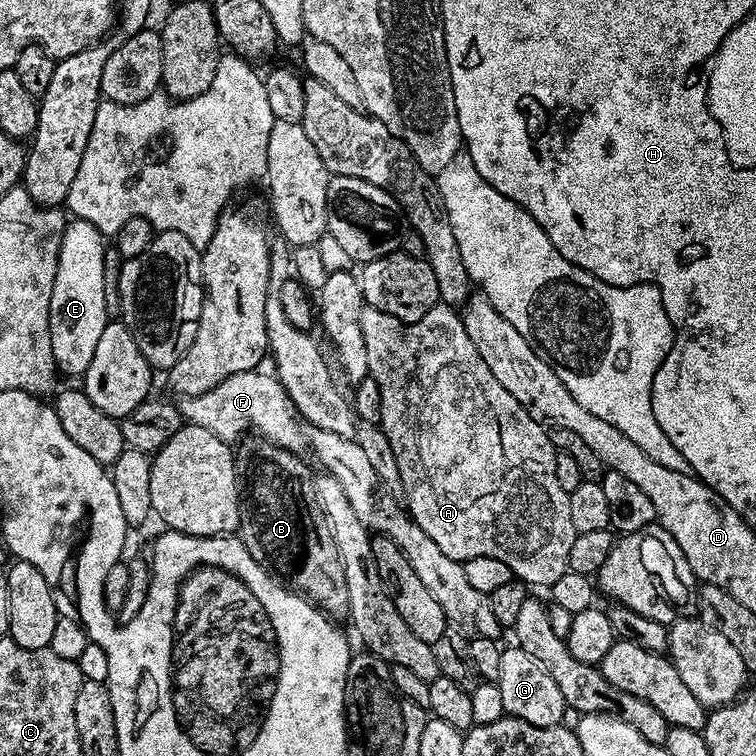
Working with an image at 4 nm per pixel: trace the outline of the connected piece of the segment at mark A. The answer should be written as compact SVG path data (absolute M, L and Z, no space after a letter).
M437 304L431 308L418 322L403 324L398 318L386 314L377 308L365 306L362 310L362 338L366 342L366 362L368 363L368 375L378 384L378 394L382 396L382 410L380 411L380 427L384 429L390 447L394 449L394 458L398 458L398 474L406 493L406 507L412 519L434 538L434 542L442 549L442 554L450 554L450 558L465 562L472 558L498 558L506 563L512 571L513 577L523 580L529 586L544 584L550 586L562 578L562 574L569 572L570 546L574 546L576 531L574 522L570 522L570 498L568 492L562 490L558 482L558 474L554 474L554 462L556 461L556 448L548 437L549 429L544 425L534 422L526 410L490 374L490 366L482 362L482 354L474 350L474 342L470 342L470 334L466 334L464 322L459 311L454 310L453 305Z

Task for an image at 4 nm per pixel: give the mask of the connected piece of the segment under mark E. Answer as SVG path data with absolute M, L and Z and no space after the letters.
M69 219L64 226L62 246L58 254L58 270L54 274L54 290L50 294L50 346L54 350L56 367L68 376L83 377L86 366L90 366L90 358L94 358L94 350L98 346L98 338L102 338L102 330L110 323L106 314L106 294L102 291L102 270L104 269L105 233L99 232L90 222Z

